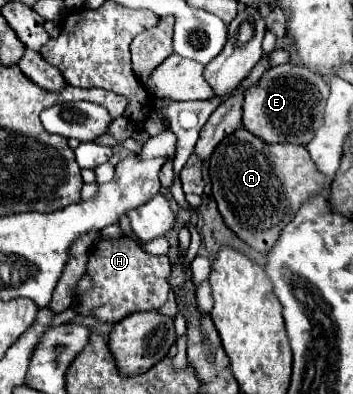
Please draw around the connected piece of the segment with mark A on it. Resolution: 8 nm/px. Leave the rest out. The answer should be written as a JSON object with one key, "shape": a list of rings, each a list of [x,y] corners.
{"shape":[[[245,128],[219,142],[209,160],[209,176],[225,224],[263,254],[275,246],[297,210],[329,184],[329,178],[317,170],[305,146],[267,144]]]}

